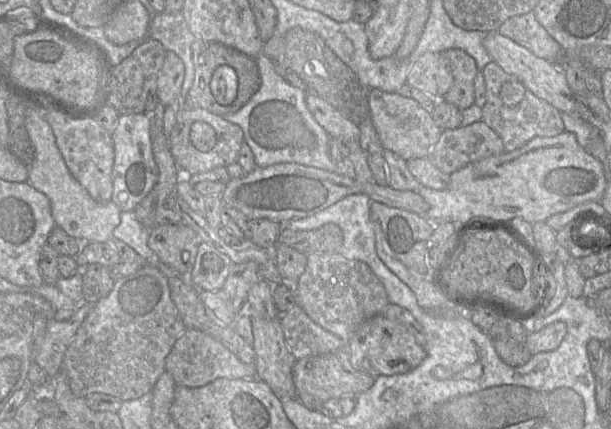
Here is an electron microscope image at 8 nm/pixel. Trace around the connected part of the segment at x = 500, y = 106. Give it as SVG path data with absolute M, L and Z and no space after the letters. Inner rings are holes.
M495 62L482 70L486 101L481 121L502 139L504 151L513 151L534 137L554 137L564 131L560 111L534 96L515 76L504 72Z

